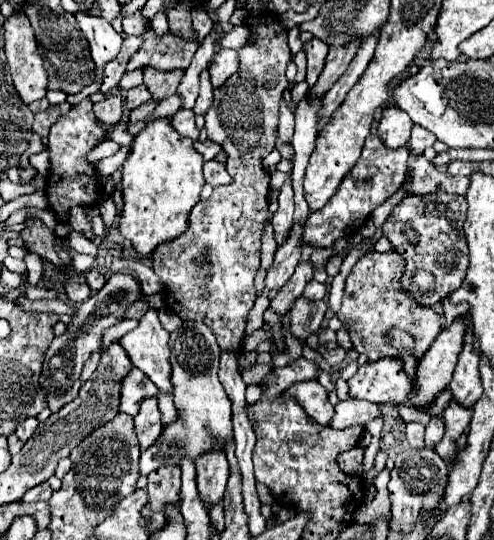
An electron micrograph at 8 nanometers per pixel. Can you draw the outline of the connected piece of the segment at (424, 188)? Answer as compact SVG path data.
M409 157L409 177L401 185L409 195L429 195L433 191L447 191L465 195L469 177L455 177L439 171L431 161L421 157Z

